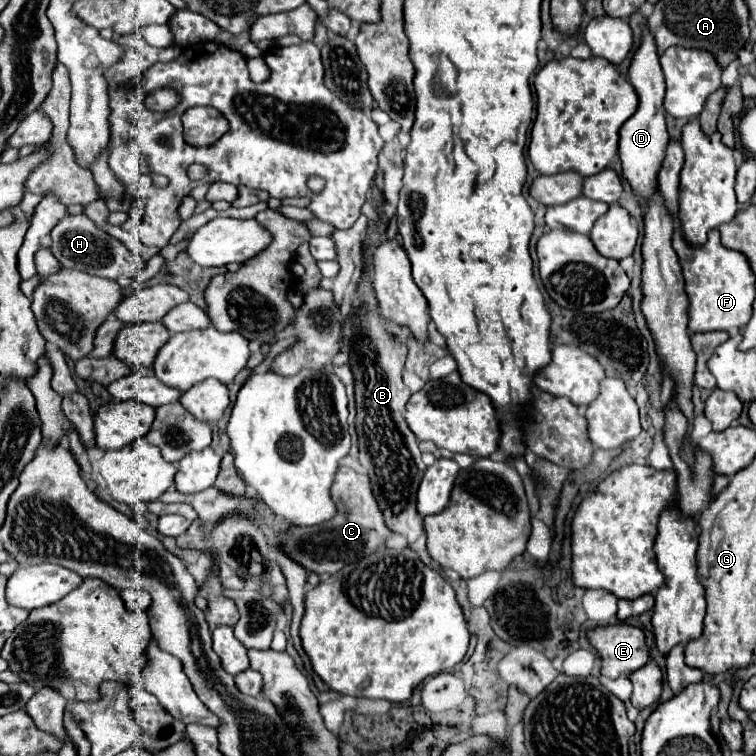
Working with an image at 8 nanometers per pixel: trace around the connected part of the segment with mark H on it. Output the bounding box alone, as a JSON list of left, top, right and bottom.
[51,214,147,280]

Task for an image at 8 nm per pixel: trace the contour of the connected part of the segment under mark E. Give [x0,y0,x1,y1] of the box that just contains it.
[589,626,649,678]

